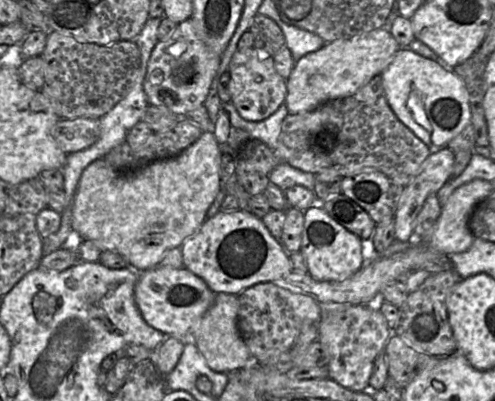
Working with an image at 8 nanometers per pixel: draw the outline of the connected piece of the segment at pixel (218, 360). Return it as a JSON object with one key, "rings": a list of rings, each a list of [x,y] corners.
{"rings":[[[218,293],[210,309],[194,330],[195,346],[209,367],[217,372],[235,372],[253,360],[237,326],[238,298],[228,293]]]}

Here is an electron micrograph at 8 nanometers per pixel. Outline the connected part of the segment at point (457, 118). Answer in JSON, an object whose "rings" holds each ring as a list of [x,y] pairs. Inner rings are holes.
{"rings":[[[400,48],[380,76],[392,111],[428,147],[446,146],[471,123],[469,98],[464,83],[438,62],[409,48]]]}

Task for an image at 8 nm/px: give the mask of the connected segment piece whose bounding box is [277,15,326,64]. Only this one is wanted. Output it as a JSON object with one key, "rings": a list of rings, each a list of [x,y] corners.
{"rings":[[[280,15],[277,18],[279,20],[277,25],[281,28],[285,36],[285,45],[289,48],[293,56],[294,64],[302,56],[319,50],[326,44],[319,35],[284,22]]]}

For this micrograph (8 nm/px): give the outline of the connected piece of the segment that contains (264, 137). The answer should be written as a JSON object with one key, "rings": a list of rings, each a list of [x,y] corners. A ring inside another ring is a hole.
{"rings":[[[222,103],[222,107],[228,113],[233,128],[245,130],[250,139],[260,140],[271,148],[276,147],[282,121],[289,114],[286,104],[283,103],[268,118],[262,121],[247,121],[239,115],[232,103]]]}

